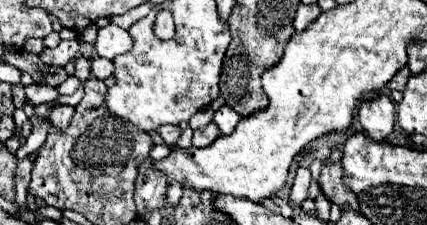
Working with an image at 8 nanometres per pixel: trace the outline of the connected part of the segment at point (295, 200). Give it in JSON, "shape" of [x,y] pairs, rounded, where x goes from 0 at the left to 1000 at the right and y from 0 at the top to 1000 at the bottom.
{"shape":[[[703,742],[698,769],[693,769],[693,796],[689,796],[689,822],[679,840],[679,876],[674,876],[674,902],[679,911],[707,911],[707,893],[721,876],[721,822],[726,822],[726,751],[717,742]]]}

